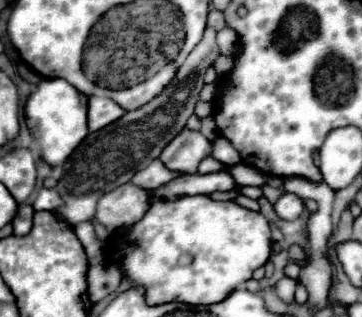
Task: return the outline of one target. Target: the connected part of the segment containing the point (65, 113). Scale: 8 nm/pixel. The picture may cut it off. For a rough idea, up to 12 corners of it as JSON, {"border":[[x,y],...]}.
{"border":[[39,82],[27,128],[43,162],[63,166],[87,136],[87,96]]}

